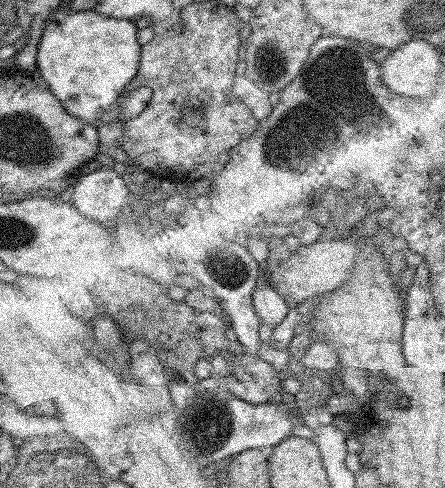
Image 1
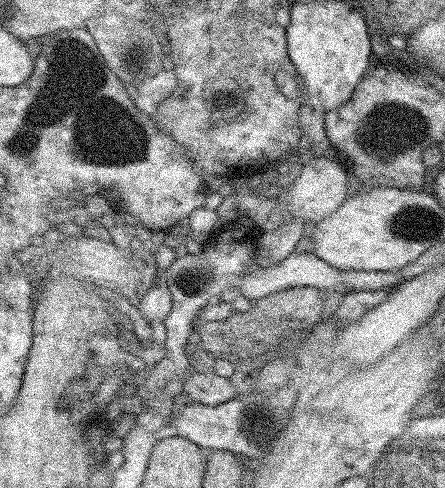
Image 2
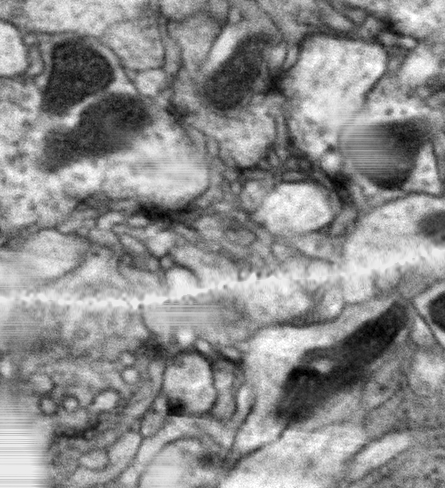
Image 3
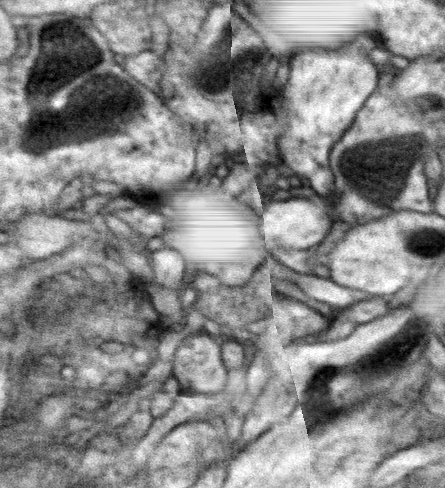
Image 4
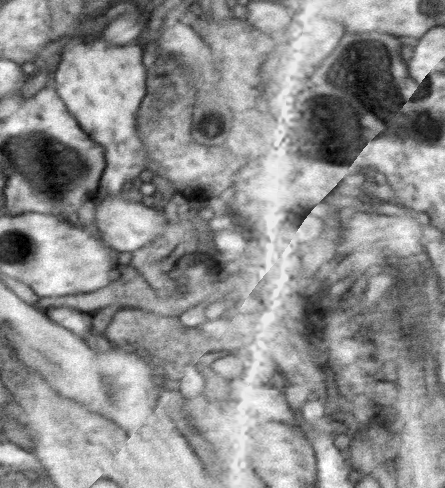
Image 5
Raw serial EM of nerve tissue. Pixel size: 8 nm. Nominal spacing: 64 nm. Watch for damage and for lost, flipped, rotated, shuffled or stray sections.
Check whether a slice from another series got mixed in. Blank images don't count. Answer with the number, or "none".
none

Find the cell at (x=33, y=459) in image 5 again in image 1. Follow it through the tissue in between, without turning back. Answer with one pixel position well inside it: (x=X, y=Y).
(x=17, y=424)

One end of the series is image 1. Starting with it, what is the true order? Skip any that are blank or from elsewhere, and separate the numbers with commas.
1, 2, 5, 4, 3

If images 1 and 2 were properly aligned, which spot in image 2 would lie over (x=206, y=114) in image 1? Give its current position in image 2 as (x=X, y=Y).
(x=211, y=107)

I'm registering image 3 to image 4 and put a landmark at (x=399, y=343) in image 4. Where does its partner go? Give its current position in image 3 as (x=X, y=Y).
(x=385, y=325)

